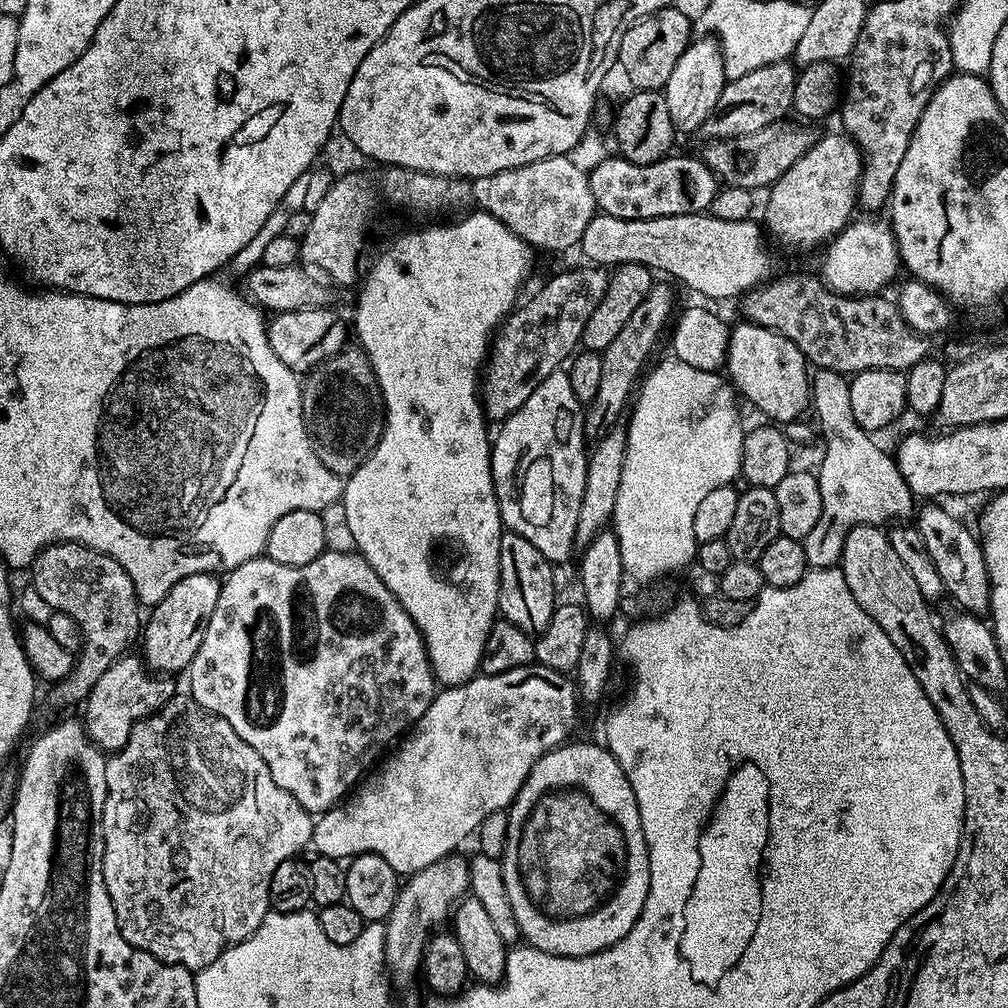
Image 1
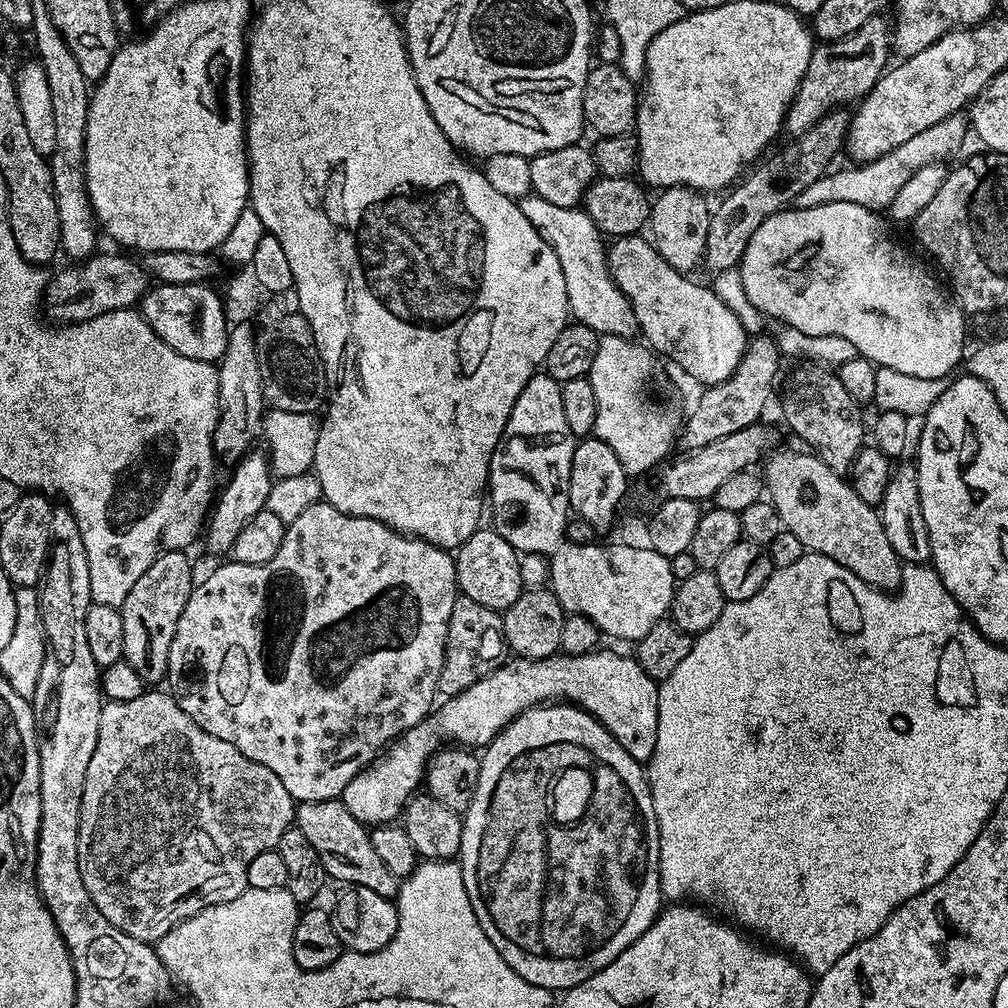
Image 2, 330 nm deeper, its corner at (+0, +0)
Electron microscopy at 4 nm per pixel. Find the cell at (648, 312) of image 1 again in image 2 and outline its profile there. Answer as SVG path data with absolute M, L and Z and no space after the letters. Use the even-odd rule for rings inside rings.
M844 110L827 112L813 128L806 130L806 134L788 142L792 144L786 145L781 152L773 151L767 158L761 159L727 193L729 196L720 205L715 205L709 218L709 234L706 237L703 259L709 273L736 268L744 258L750 238L754 238L754 230L758 230L758 226L762 226L762 222L766 222L770 214L783 212L796 201L802 190L806 190L806 186L818 182L818 178L822 178L833 167L832 159L839 152L841 155L848 139L849 119L849 113Z

